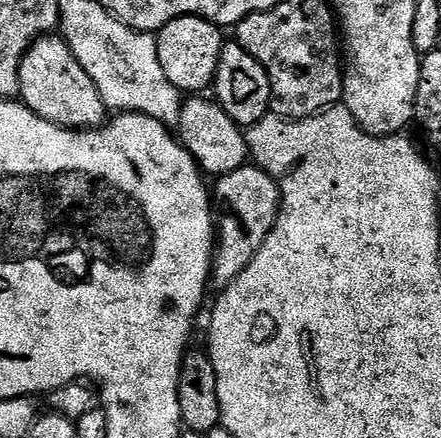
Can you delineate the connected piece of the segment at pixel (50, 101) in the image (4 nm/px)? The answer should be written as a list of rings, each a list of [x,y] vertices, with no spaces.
[[[44,34],[28,47],[28,52],[20,63],[20,96],[33,112],[53,124],[100,126],[106,120],[106,105],[98,86],[90,74],[86,74],[70,50],[67,40],[56,34]]]

